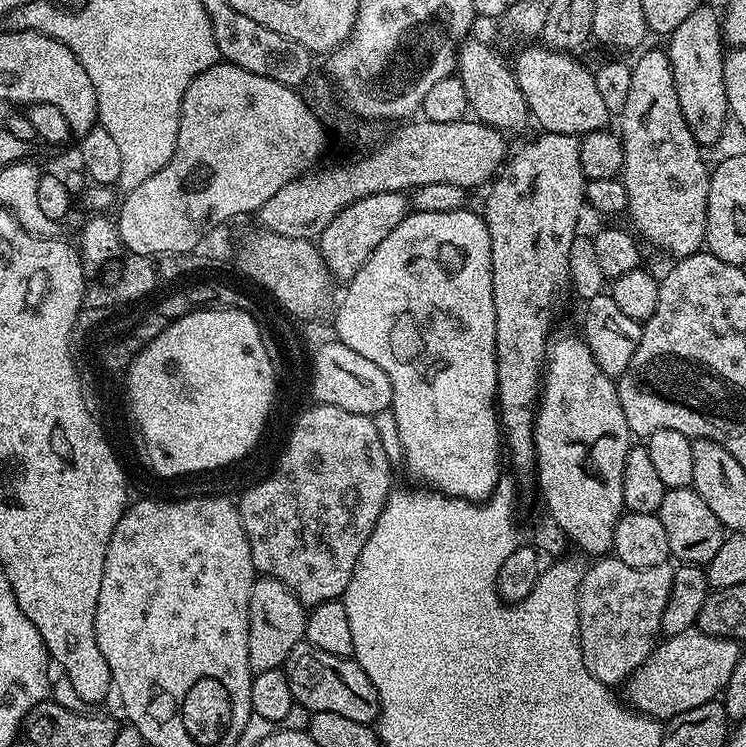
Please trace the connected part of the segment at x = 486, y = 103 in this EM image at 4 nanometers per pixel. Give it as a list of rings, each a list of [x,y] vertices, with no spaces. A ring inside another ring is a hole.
[[[465,39],[456,53],[455,75],[466,86],[466,98],[471,115],[481,124],[497,128],[499,132],[520,132],[530,124],[528,103],[516,81],[513,65],[508,64],[484,40]]]

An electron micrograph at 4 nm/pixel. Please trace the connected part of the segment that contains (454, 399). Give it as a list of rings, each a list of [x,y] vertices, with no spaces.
[[[413,211],[366,258],[366,262],[347,281],[344,292],[344,301],[339,301],[335,309],[336,332],[335,335],[350,350],[358,350],[362,358],[370,358],[390,378],[392,387],[392,407],[394,422],[398,422],[398,436],[400,438],[400,451],[402,464],[408,467],[412,476],[417,476],[421,485],[429,489],[444,493],[445,496],[460,496],[463,500],[477,502],[487,500],[496,490],[496,483],[500,481],[500,452],[502,456],[502,427],[498,419],[498,401],[496,398],[496,315],[494,314],[494,286],[492,285],[492,251],[490,250],[490,234],[479,211],[447,212],[446,214],[426,214]]]

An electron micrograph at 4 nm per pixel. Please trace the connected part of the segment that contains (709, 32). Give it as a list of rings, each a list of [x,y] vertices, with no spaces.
[[[701,6],[674,30],[666,40],[666,51],[674,74],[674,90],[678,90],[678,106],[686,118],[686,126],[702,146],[716,144],[724,127],[730,124],[726,82],[724,81],[724,57],[726,44],[722,39],[722,16],[709,6]]]

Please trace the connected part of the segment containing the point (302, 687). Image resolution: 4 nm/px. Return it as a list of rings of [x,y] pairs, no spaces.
[[[301,642],[290,650],[283,667],[290,681],[290,694],[297,705],[305,708],[305,713],[325,712],[342,714],[342,718],[351,718],[353,722],[375,725],[380,719],[380,695],[374,690],[374,682],[362,670],[355,659],[347,656],[326,654],[318,646]]]

